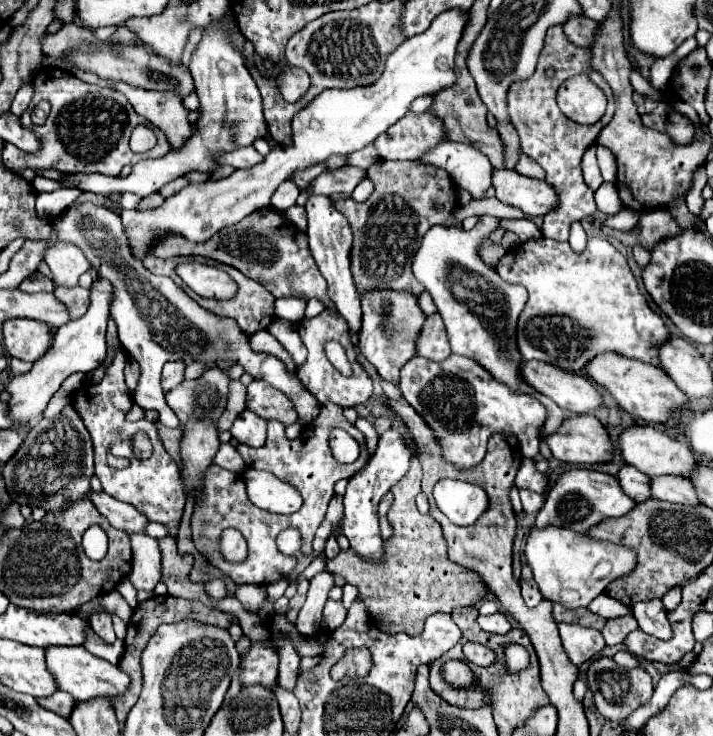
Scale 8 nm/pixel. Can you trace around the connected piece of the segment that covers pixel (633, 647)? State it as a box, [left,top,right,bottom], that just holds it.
[625,627,695,663]

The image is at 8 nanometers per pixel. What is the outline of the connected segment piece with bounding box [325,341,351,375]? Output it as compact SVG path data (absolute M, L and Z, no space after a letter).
M329 341L329 343L325 345L325 353L327 353L329 361L331 361L337 369L343 371L343 375L347 375L347 373L351 371L349 361L347 361L347 357L345 357L345 351L343 351L343 347L341 347L337 341Z

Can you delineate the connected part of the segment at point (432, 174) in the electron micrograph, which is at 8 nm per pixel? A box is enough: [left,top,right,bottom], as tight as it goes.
[333,161,459,295]

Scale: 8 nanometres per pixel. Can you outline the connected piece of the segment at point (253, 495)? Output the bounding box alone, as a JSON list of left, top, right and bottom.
[243,469,303,514]

